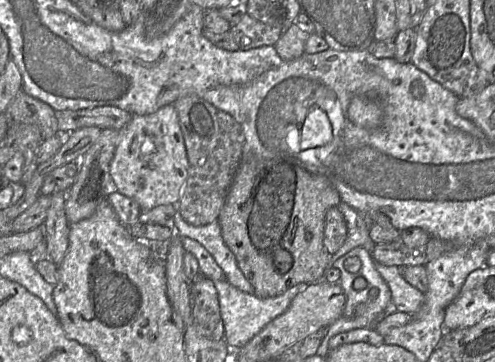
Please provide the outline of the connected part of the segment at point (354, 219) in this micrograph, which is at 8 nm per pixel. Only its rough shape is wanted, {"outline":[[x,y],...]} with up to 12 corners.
{"outline":[[343,201],[338,209],[347,224],[347,237],[331,255],[332,262],[355,247],[371,252],[369,218]]}

